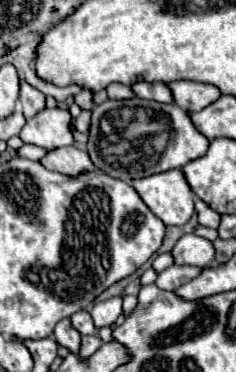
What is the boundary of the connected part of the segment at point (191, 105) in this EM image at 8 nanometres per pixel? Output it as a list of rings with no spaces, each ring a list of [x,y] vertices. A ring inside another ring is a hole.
[[[180,79],[176,83],[166,83],[166,85],[172,91],[174,103],[186,111],[200,111],[220,97],[218,87],[208,85],[208,83],[196,83],[196,81]]]

